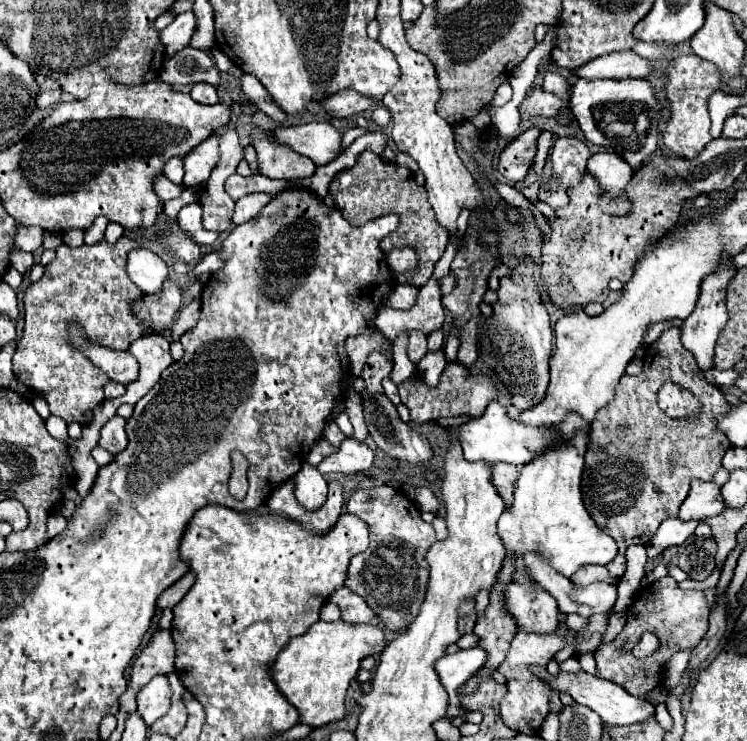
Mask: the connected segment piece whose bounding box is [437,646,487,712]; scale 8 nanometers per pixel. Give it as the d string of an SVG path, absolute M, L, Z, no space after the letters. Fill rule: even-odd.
M475 646L469 650L459 650L455 654L447 654L437 662L437 674L441 674L441 682L445 682L445 690L449 695L449 706L457 712L460 700L457 688L481 672L487 664L487 650L483 646Z

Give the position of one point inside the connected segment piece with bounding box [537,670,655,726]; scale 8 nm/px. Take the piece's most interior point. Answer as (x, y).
(617, 708)

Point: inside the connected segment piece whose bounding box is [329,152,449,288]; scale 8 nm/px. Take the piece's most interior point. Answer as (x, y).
(371, 188)

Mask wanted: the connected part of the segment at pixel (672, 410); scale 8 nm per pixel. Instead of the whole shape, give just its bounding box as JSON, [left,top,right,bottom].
[659,382,703,420]

